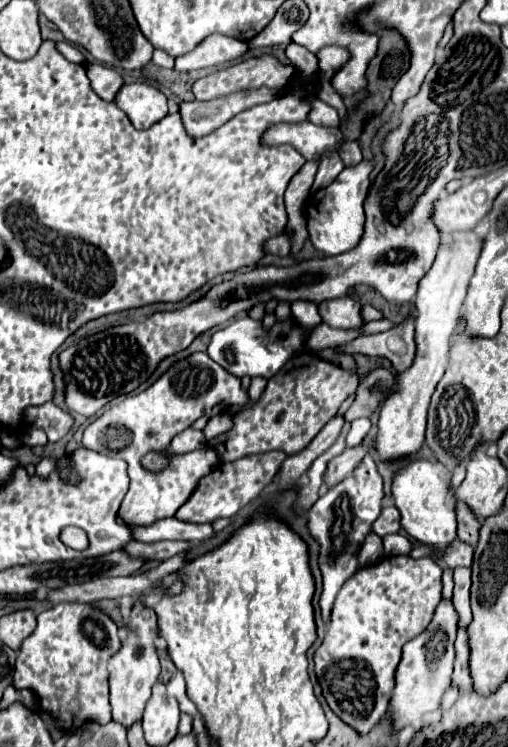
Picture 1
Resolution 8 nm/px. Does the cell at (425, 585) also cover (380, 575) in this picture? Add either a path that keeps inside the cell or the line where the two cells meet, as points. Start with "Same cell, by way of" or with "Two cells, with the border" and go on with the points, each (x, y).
Same cell, by way of (422, 586), (400, 576), (391, 580)

